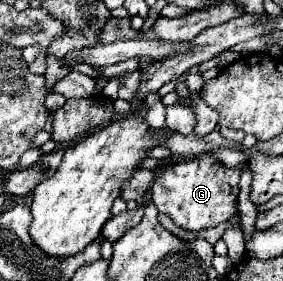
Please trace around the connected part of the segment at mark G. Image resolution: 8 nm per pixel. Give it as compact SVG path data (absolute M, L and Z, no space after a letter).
M211 155L183 161L173 167L165 167L165 171L155 179L151 201L155 203L157 211L167 213L175 221L175 225L187 231L211 229L229 221L239 211L237 197L240 175L240 170L225 167Z

